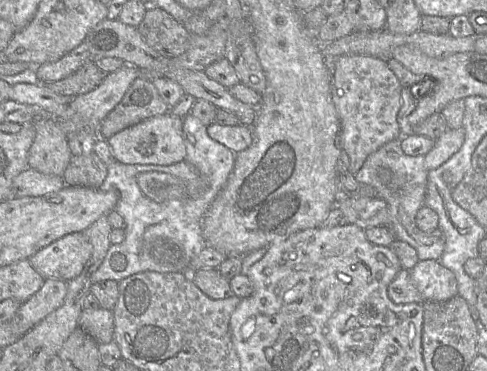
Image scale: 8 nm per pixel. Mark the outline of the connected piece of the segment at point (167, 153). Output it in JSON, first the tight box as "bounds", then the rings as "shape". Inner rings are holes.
{"bounds":[107,112,186,165],"shape":[[[170,112],[148,118],[128,127],[107,139],[117,162],[123,164],[171,165],[185,160],[186,148],[183,142],[183,118]]]}

